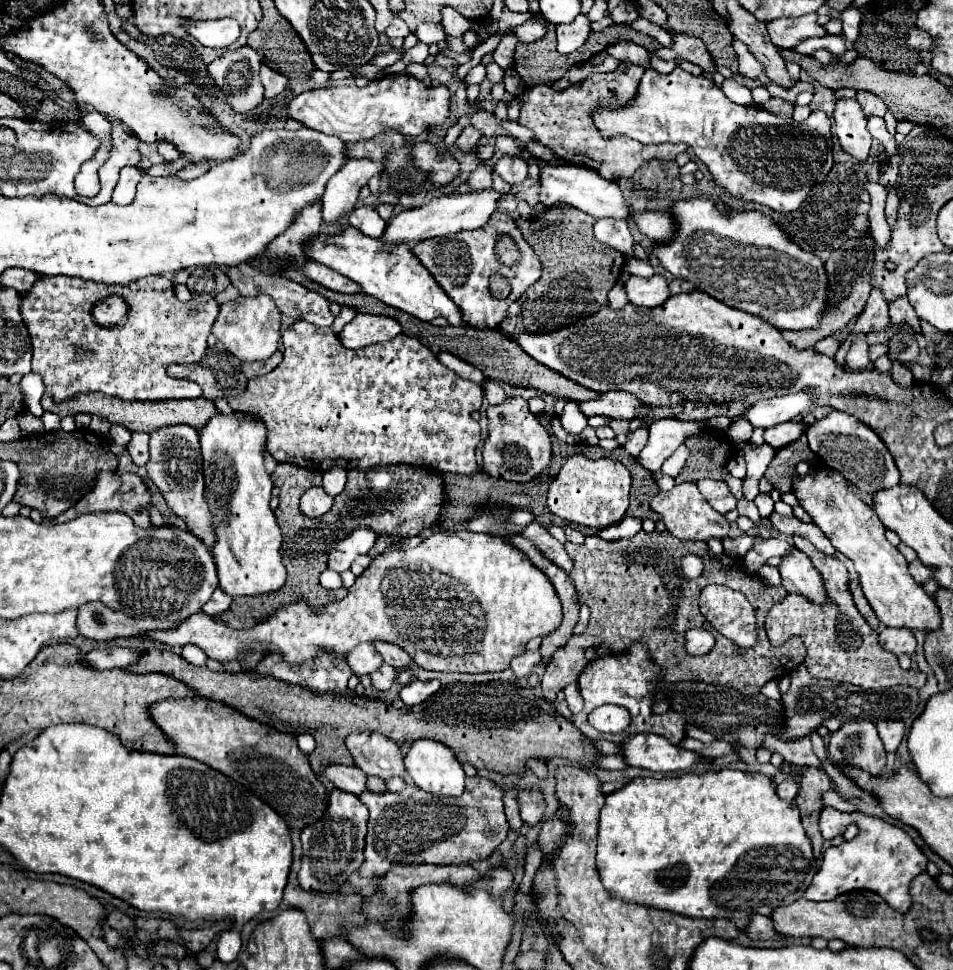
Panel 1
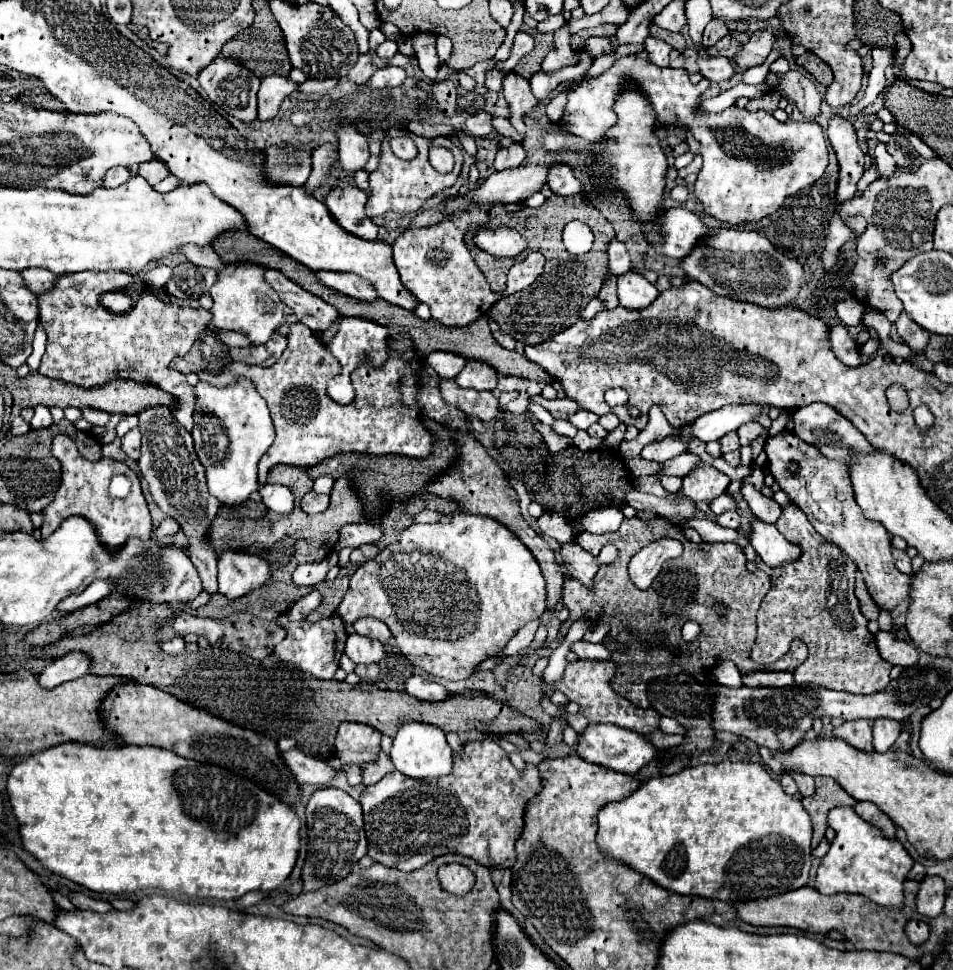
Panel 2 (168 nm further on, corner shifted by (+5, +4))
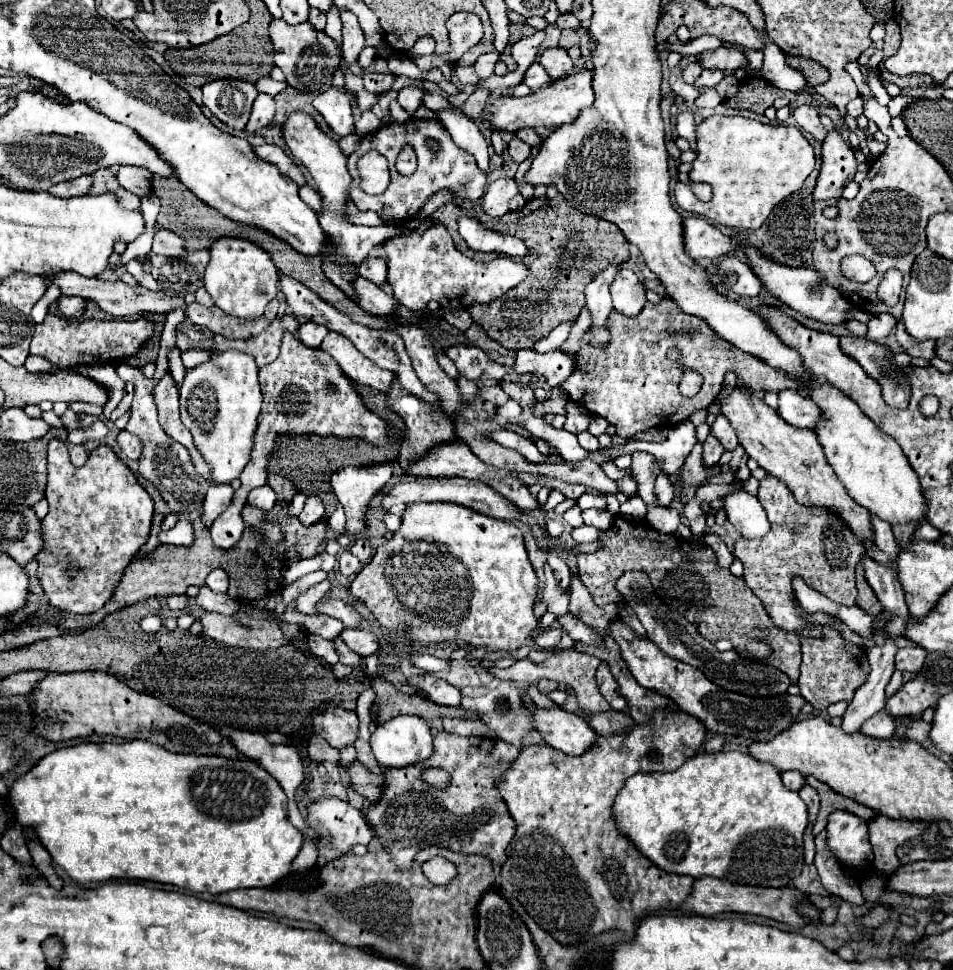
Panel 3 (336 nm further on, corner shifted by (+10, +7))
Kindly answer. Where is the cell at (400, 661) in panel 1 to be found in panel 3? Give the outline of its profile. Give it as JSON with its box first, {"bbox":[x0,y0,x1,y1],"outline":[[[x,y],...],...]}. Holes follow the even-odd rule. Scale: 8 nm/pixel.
{"bbox":[317,600,363,628],"outline":[[[329,600],[329,602],[317,602],[317,610],[323,614],[329,614],[345,624],[345,628],[357,628],[363,620],[363,616],[343,600]]]}

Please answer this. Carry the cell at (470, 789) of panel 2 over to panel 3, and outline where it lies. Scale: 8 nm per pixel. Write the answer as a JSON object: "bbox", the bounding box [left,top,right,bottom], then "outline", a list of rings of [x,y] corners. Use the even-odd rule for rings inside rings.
{"bbox":[365,732,519,868],"outline":[[[439,732],[433,744],[435,744],[435,754],[429,762],[433,762],[433,768],[441,768],[449,772],[451,776],[449,784],[445,786],[445,790],[429,788],[423,780],[423,772],[427,770],[427,766],[423,764],[413,764],[397,770],[387,768],[381,800],[377,800],[377,804],[369,804],[369,810],[365,812],[365,818],[373,834],[381,840],[381,846],[389,852],[389,856],[393,856],[399,868],[409,868],[417,852],[427,846],[443,846],[461,854],[479,854],[491,860],[493,864],[503,864],[505,848],[515,834],[515,822],[497,790],[497,780],[503,776],[505,770],[511,768],[511,762],[519,756],[519,748],[511,746],[505,740],[489,740],[481,736],[457,736],[451,732]]]}

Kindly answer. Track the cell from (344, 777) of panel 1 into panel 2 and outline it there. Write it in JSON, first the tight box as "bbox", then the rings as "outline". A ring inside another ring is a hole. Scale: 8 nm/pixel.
{"bbox":[282,747,336,785],"outline":[[[295,747],[292,751],[284,751],[282,759],[286,767],[292,771],[298,785],[320,785],[330,783],[336,775],[334,769],[326,765],[326,761],[312,757]]]}

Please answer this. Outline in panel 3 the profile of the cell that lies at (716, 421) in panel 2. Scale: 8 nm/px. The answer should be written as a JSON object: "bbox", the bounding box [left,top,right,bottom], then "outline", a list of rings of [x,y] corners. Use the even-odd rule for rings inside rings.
{"bbox":[639,420,697,474],"outline":[[[683,420],[681,424],[675,424],[669,428],[669,436],[663,444],[645,442],[639,446],[639,450],[651,452],[655,458],[661,460],[661,470],[665,474],[675,474],[683,460],[689,456],[693,444],[697,442],[697,430],[691,420]]]}

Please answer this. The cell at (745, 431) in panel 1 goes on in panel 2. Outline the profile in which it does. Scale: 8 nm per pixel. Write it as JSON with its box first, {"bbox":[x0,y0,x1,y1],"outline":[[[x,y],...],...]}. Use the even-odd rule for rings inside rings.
{"bbox":[718,433,740,455],"outline":[[[736,433],[724,435],[724,437],[722,437],[718,443],[720,443],[720,451],[722,451],[722,455],[724,455],[724,453],[728,453],[728,451],[736,451],[736,449],[740,449],[738,435],[736,435]]]}

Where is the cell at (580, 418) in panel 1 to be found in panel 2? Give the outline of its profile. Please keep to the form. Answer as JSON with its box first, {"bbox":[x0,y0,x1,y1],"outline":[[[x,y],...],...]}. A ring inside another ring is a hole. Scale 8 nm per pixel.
{"bbox":[528,405,554,425],"outline":[[[528,405],[528,413],[530,413],[536,421],[540,421],[540,423],[546,423],[546,425],[552,425],[552,423],[554,423],[554,417],[552,417],[544,407],[540,407],[540,405]]]}

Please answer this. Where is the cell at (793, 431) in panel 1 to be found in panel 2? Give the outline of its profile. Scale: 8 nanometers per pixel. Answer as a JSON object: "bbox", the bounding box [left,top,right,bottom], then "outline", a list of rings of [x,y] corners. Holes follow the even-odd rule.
{"bbox":[736,423,762,445],"outline":[[[744,423],[736,429],[736,433],[740,439],[740,445],[748,445],[750,441],[754,441],[762,433],[762,427],[758,423]]]}

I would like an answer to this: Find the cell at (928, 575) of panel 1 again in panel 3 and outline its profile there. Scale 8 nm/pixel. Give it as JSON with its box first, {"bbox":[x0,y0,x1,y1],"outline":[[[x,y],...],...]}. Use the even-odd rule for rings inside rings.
{"bbox":[871,516,901,566],"outline":[[[871,516],[871,522],[873,522],[873,530],[875,530],[875,544],[877,544],[877,548],[879,548],[881,552],[885,552],[887,558],[889,558],[889,564],[895,566],[901,548],[899,548],[899,544],[895,542],[889,524],[883,522],[883,520],[879,520],[877,516]]]}

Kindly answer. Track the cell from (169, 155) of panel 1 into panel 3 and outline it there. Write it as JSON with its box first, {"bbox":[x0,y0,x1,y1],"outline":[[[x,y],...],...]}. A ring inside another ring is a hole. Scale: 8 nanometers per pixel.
{"bbox":[117,166,153,198],"outline":[[[121,166],[117,170],[119,184],[139,198],[151,192],[151,178],[153,178],[151,172],[147,172],[145,168],[137,168],[137,166]]]}

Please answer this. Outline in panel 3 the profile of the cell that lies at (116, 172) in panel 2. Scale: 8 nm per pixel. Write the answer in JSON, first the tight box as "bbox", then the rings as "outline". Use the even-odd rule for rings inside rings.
{"bbox":[49,176,93,196],"outline":[[[81,176],[77,180],[65,180],[49,188],[49,192],[55,196],[79,196],[79,194],[89,192],[91,186],[93,186],[93,176]]]}

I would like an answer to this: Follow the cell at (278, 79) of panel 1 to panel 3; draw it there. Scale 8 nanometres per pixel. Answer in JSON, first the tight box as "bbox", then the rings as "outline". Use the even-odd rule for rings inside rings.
{"bbox":[247,94,275,132],"outline":[[[259,94],[253,102],[253,112],[251,112],[251,118],[249,118],[249,124],[247,124],[247,132],[255,132],[267,124],[271,124],[275,116],[275,100],[271,94]]]}

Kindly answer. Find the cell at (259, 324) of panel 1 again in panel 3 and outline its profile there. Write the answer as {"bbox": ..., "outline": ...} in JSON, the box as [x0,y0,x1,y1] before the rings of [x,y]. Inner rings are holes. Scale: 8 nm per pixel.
{"bbox":[205,238,279,320],"outline":[[[219,238],[209,252],[211,262],[205,270],[205,290],[211,294],[215,306],[243,320],[259,320],[279,288],[279,272],[271,256],[263,248],[237,238]]]}

